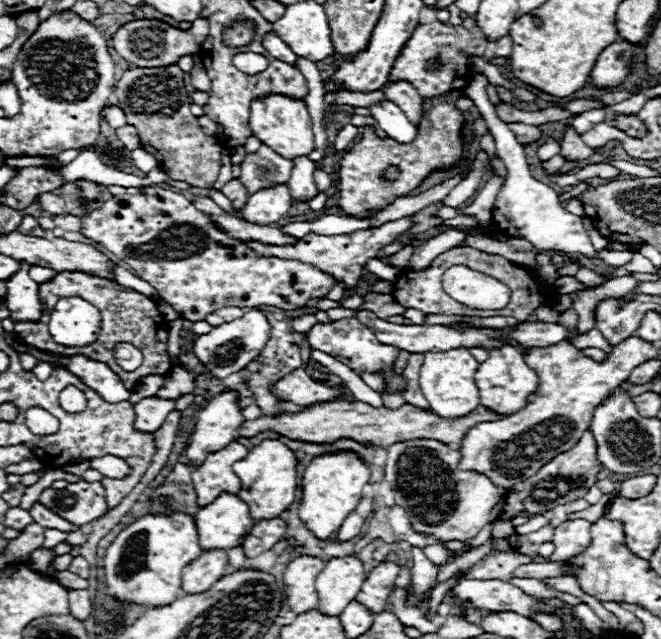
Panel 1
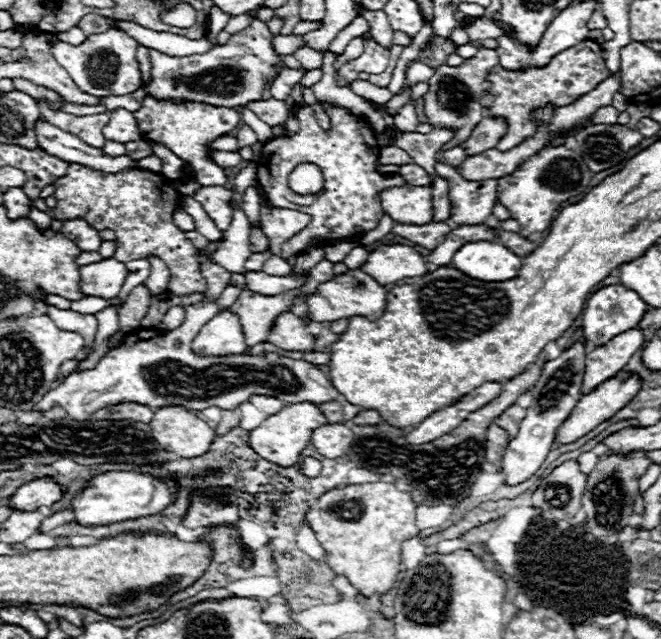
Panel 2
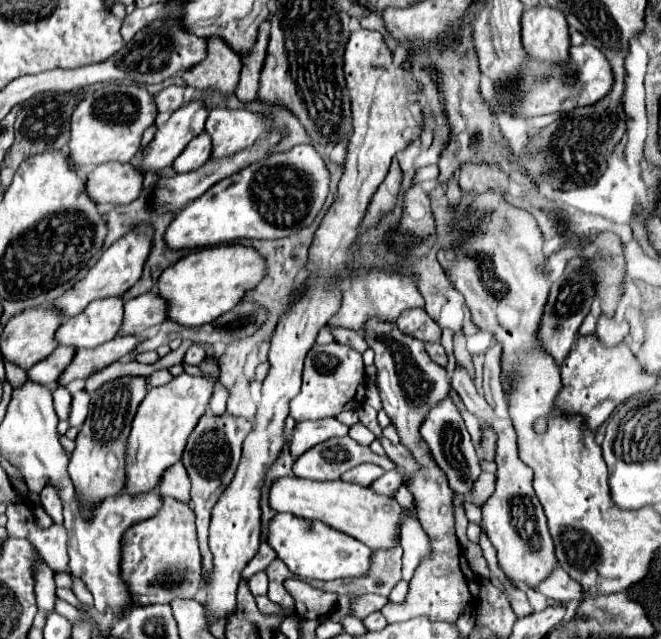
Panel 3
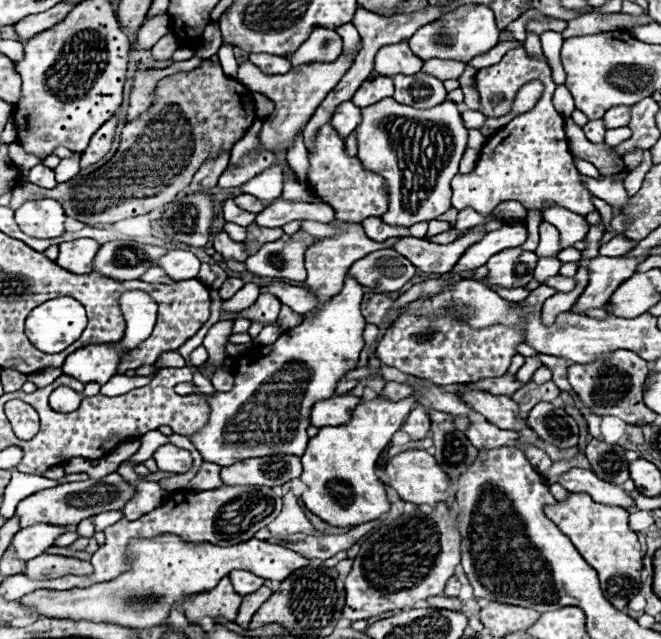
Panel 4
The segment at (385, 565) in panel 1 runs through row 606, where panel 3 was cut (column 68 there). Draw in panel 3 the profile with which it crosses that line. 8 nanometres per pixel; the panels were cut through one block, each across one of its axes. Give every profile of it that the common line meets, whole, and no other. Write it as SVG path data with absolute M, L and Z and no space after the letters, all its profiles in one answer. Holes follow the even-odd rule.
M126 334L126 336L116 336L114 340L110 340L102 346L78 350L74 360L66 368L66 372L60 376L60 380L58 380L60 386L66 386L68 382L72 382L76 378L88 378L90 374L106 368L108 364L122 360L124 356L132 354L140 342L142 342L142 338Z

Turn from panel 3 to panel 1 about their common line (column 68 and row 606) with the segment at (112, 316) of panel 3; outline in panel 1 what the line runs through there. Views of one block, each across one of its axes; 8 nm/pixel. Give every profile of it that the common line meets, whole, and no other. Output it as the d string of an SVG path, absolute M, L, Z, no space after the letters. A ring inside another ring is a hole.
M332 558L316 578L316 592L320 596L318 610L328 616L340 616L344 606L360 592L364 580L366 572L358 558Z

